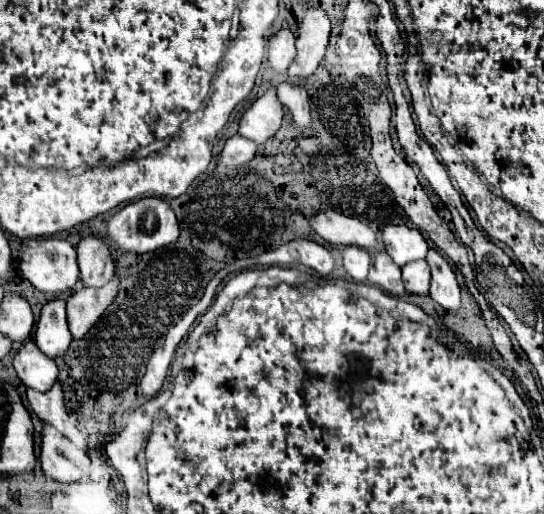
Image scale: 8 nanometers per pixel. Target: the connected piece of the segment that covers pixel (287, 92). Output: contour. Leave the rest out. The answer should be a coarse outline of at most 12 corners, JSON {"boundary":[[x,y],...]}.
{"boundary":[[278,85],[278,97],[296,125],[308,127],[310,99],[306,87]]}

